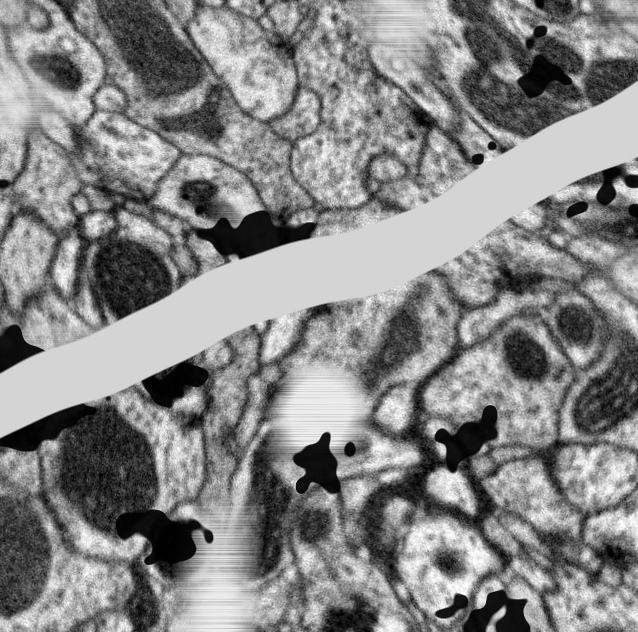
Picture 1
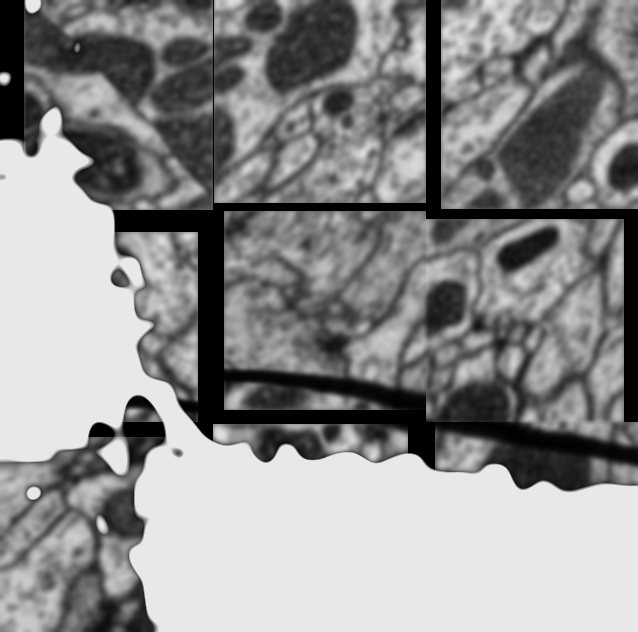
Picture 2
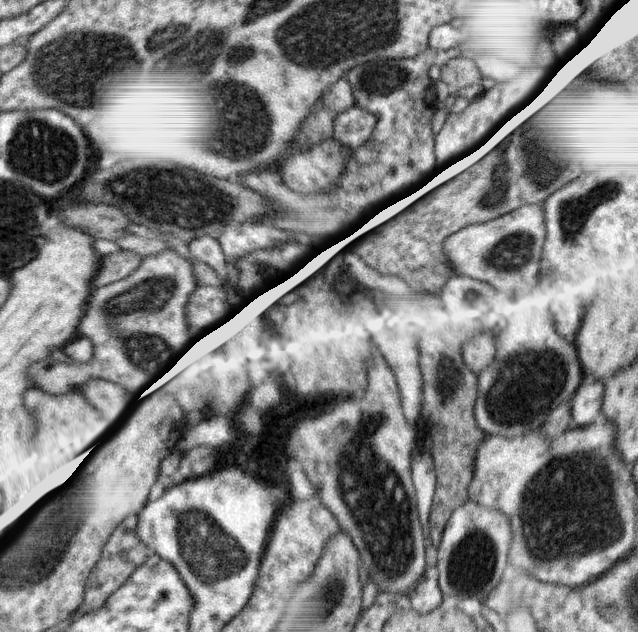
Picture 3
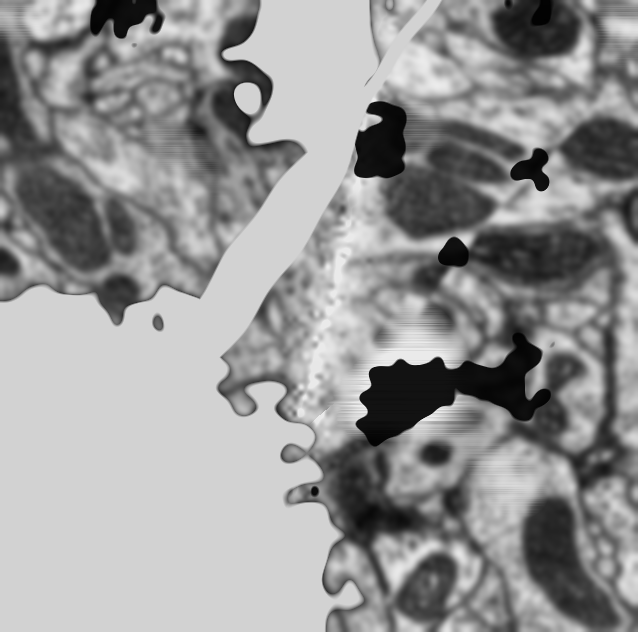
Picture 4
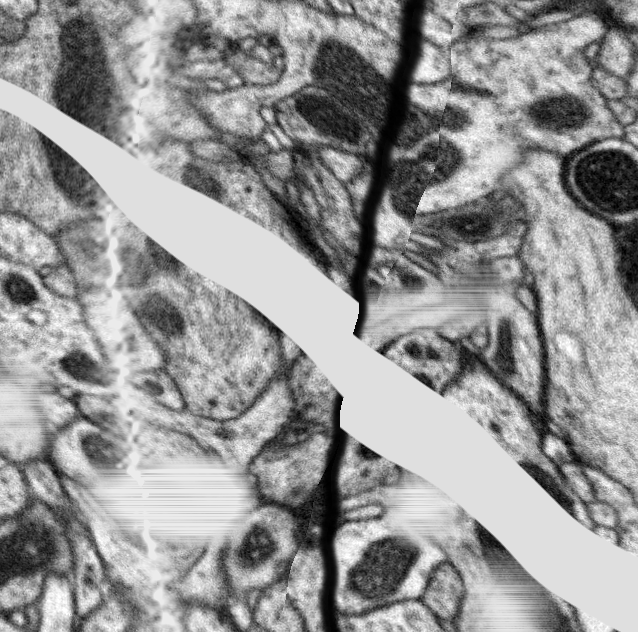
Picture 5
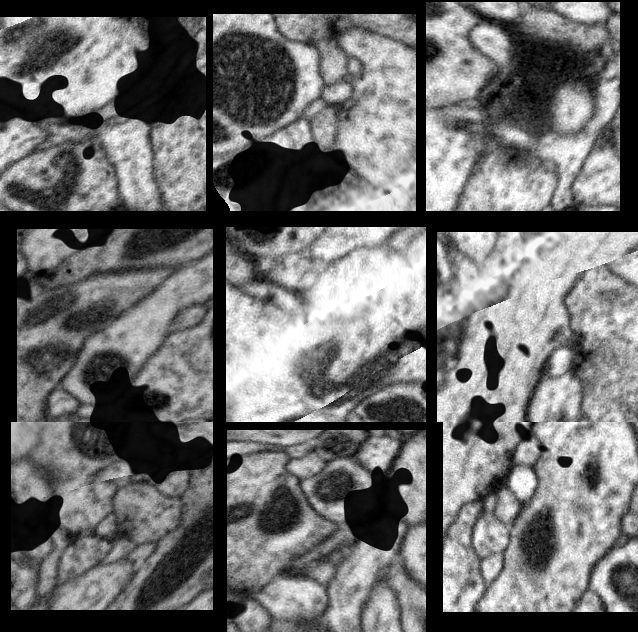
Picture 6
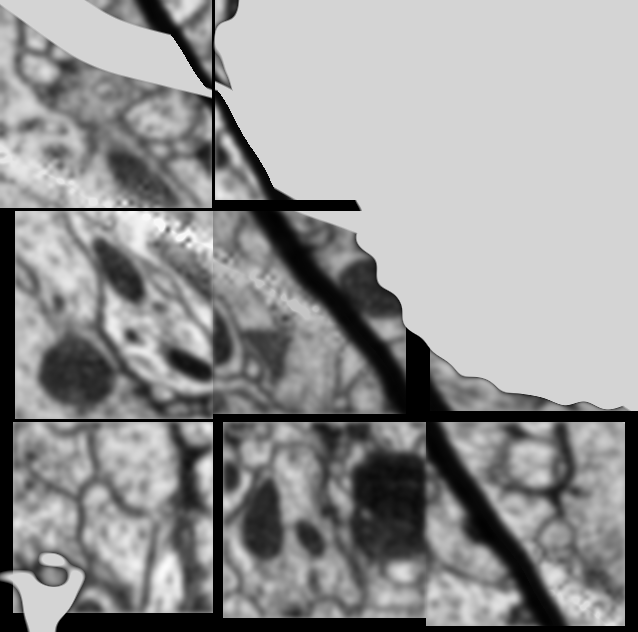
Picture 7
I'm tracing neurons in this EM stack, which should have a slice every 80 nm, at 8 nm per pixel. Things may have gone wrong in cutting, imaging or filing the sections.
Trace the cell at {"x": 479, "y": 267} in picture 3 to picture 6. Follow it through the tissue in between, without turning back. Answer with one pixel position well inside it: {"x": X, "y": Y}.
{"x": 110, "y": 355}

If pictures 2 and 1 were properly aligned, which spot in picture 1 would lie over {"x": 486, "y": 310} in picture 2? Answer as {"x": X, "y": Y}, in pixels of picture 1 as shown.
{"x": 148, "y": 194}

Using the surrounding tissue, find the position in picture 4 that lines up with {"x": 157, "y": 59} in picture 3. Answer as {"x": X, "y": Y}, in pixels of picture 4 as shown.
{"x": 503, "y": 160}

